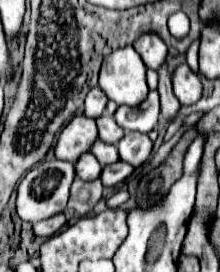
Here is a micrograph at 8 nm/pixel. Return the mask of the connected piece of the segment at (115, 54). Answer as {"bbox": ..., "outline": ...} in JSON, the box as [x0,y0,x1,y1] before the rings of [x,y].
{"bbox":[99,45,149,107],"outline":[[[131,45],[115,49],[103,59],[99,71],[99,87],[117,105],[135,107],[149,93],[145,71],[145,63]]]}

